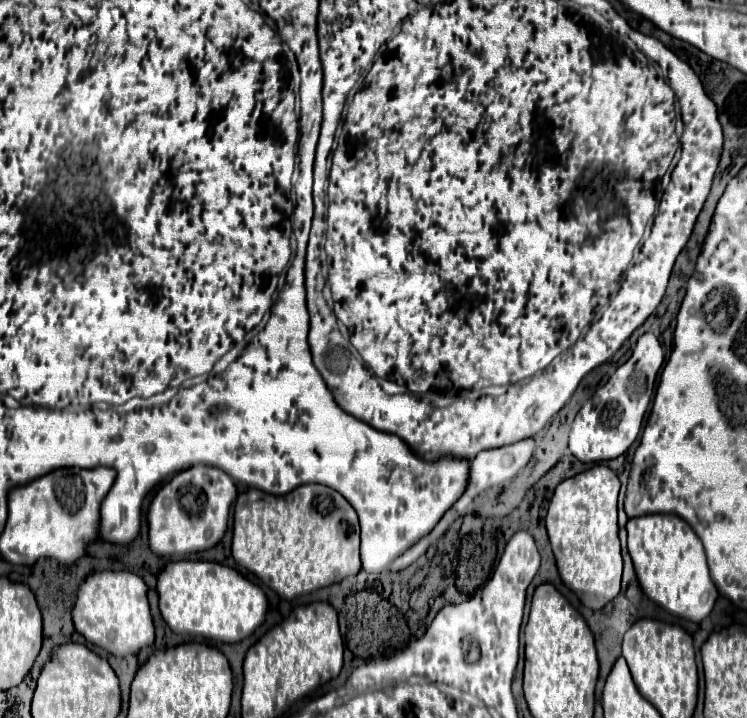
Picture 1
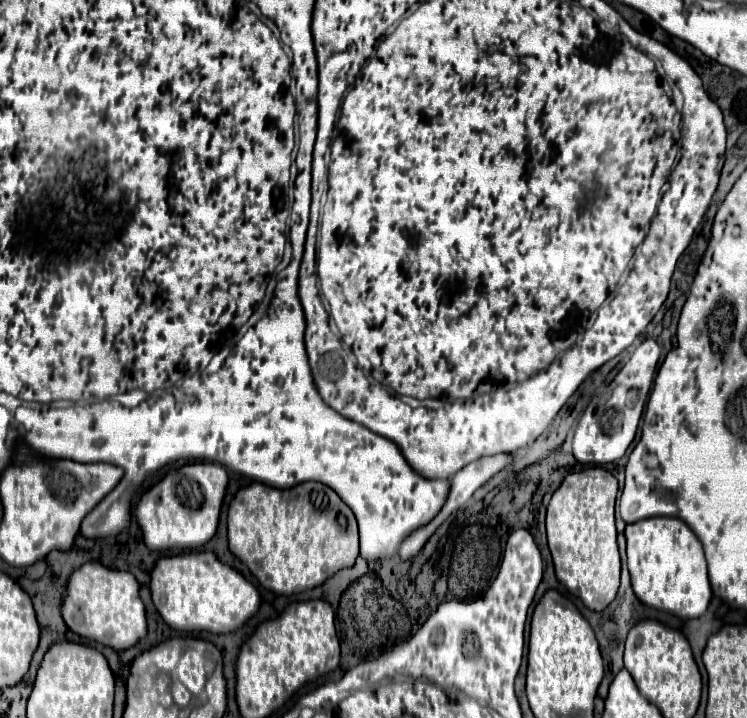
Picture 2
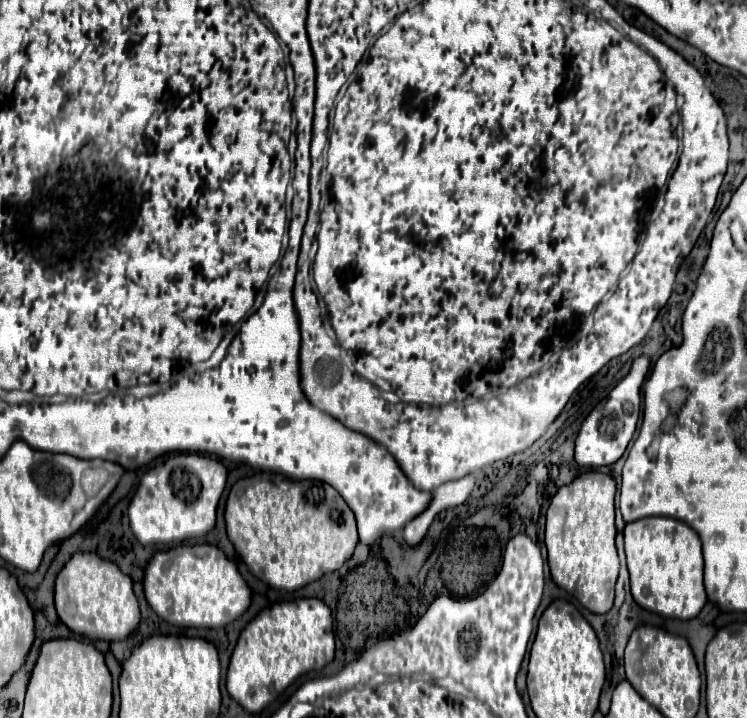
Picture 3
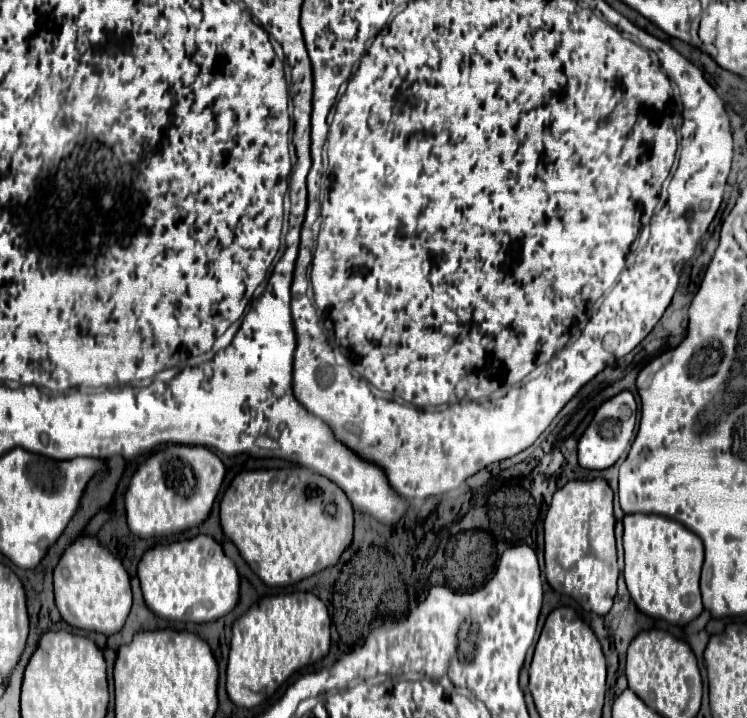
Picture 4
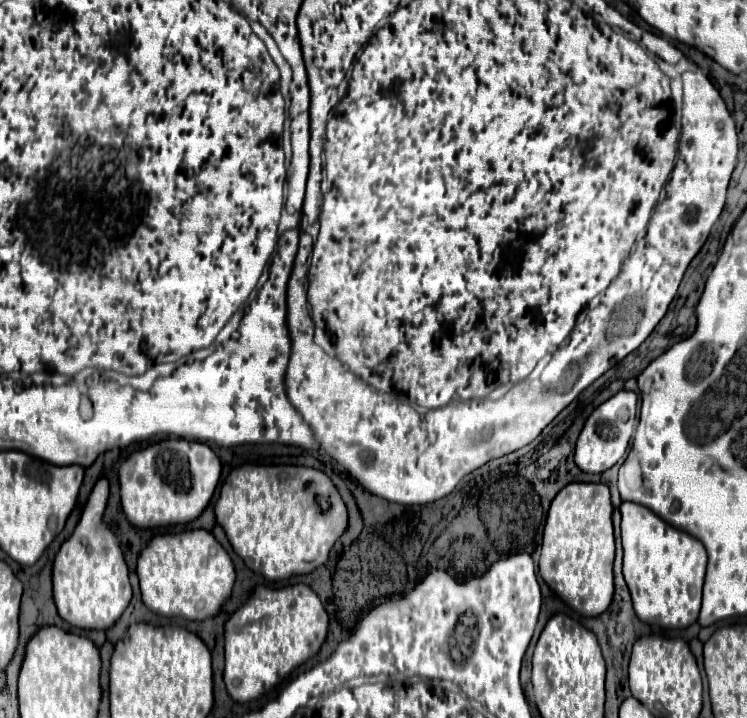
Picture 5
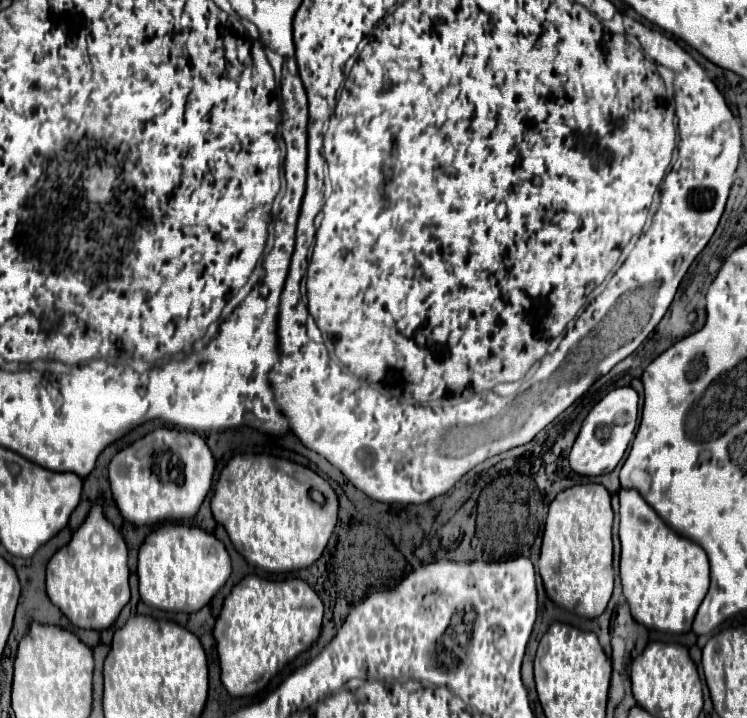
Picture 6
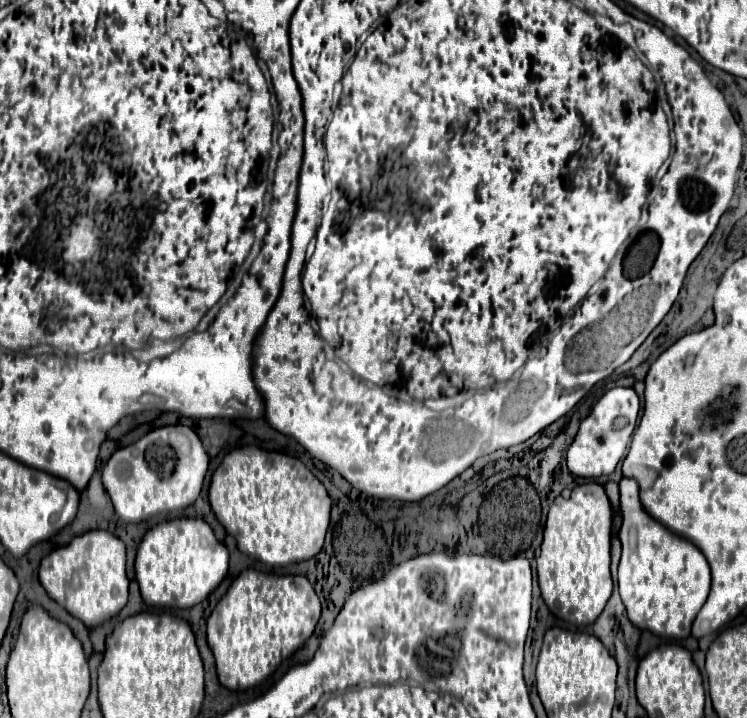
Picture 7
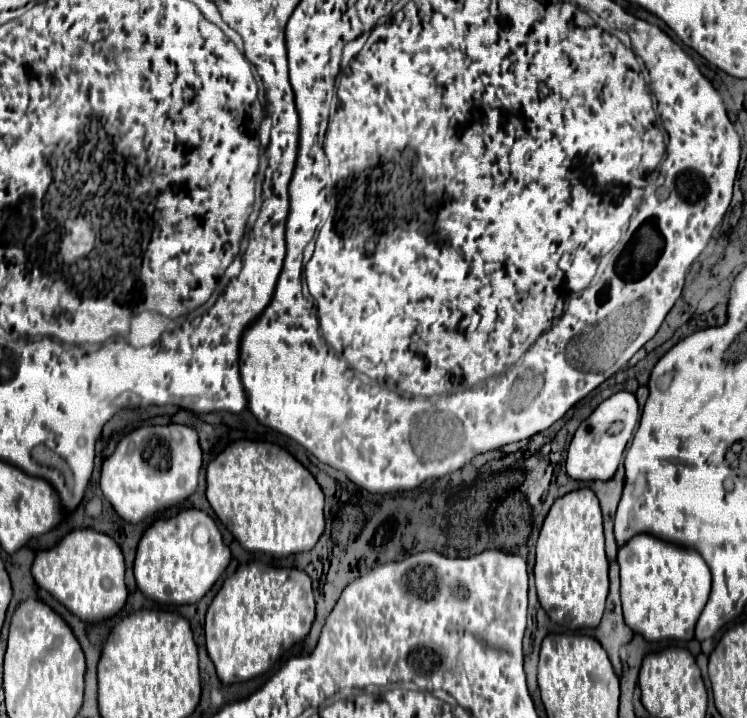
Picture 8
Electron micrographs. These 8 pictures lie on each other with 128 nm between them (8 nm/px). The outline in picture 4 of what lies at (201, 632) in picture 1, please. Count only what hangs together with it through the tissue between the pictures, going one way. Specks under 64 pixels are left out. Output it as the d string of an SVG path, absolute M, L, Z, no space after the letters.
M196 536L148 550L138 564L148 608L166 620L182 622L214 622L232 612L240 600L240 576L236 564L224 554L222 546L210 536Z

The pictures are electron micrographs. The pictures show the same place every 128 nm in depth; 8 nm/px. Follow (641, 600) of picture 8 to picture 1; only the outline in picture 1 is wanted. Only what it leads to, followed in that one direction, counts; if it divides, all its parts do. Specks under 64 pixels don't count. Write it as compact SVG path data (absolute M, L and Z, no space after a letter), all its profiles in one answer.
M646 514L646 516L638 516L638 518L630 518L626 524L626 530L628 530L628 552L632 554L634 570L636 570L636 576L638 576L638 582L640 582L644 594L652 602L660 604L662 608L666 608L668 612L672 612L676 616L682 616L692 622L702 622L712 612L714 602L718 598L718 590L716 590L714 582L710 580L702 542L698 540L698 536L690 528L690 524L674 514Z

